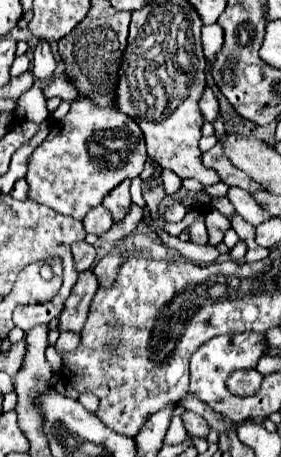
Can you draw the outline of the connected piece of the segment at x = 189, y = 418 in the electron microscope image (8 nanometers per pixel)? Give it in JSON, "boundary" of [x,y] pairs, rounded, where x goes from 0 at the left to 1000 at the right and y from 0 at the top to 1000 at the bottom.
{"boundary":[[[658,897],[644,906],[644,919],[651,919],[651,928],[680,954],[737,954],[744,950],[744,932],[730,928],[730,915],[708,915],[694,902]]]}

